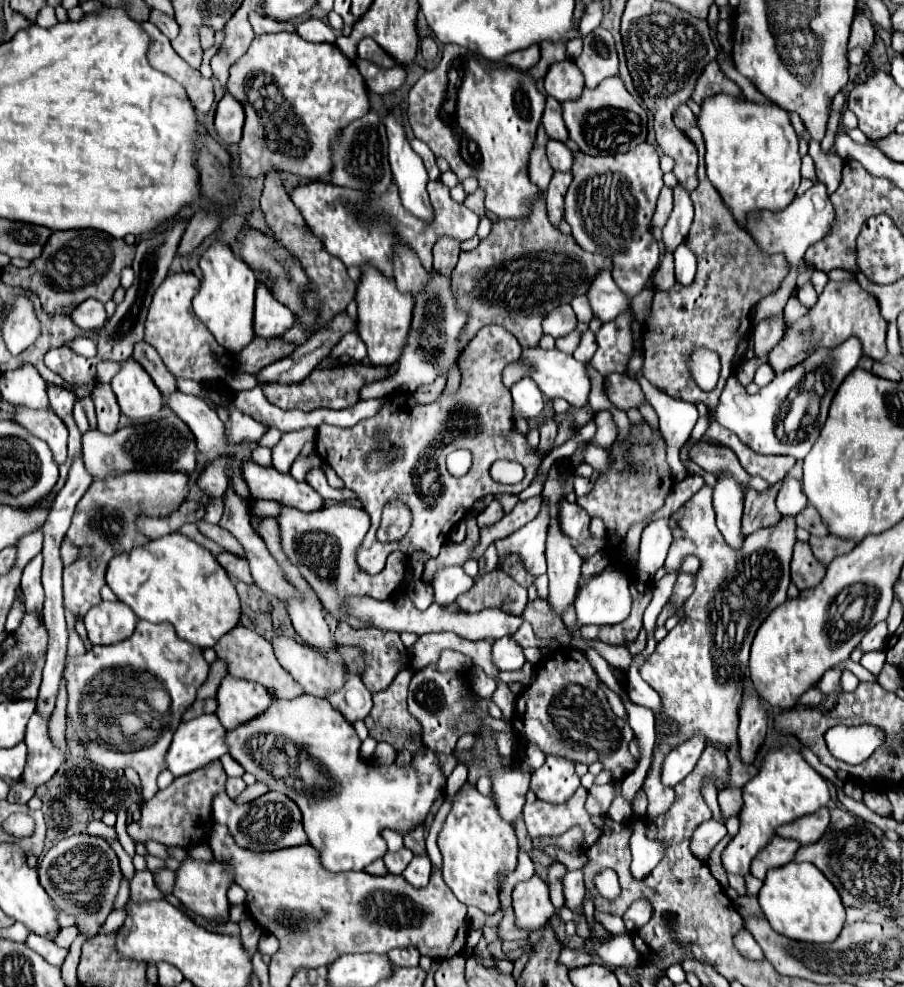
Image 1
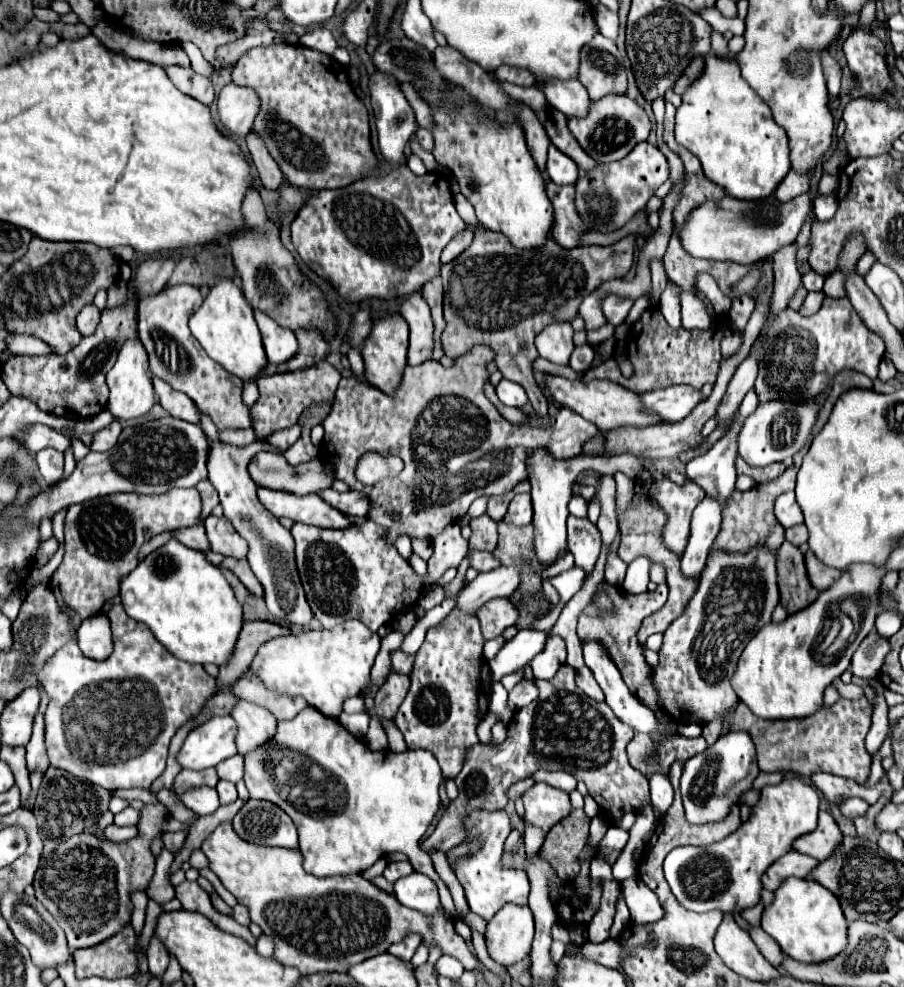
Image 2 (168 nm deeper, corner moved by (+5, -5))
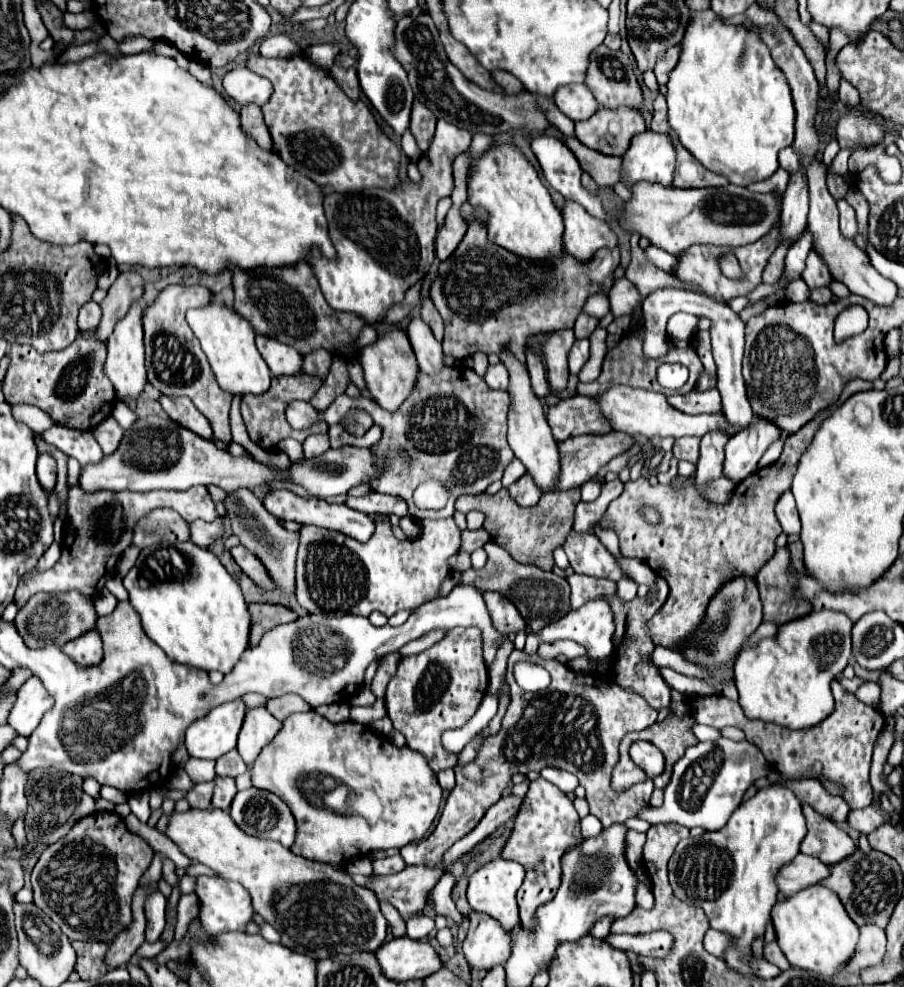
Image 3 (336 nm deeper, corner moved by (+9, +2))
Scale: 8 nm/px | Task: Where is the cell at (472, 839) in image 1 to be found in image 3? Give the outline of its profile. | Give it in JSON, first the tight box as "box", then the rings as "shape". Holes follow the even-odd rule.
{"box":[466,859,524,929],"shape":[[[494,859],[492,863],[486,863],[474,875],[470,875],[468,891],[466,891],[468,903],[470,903],[470,907],[474,911],[480,911],[480,913],[486,913],[490,917],[496,917],[504,925],[504,929],[512,929],[512,927],[516,927],[520,923],[516,893],[518,893],[522,881],[524,881],[524,867],[520,863]]]}

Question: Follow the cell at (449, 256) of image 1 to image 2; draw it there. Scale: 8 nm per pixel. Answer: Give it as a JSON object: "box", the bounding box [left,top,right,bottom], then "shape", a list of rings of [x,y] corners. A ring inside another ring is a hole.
{"box":[422,276,444,360],"shape":[[[440,276],[432,278],[428,284],[424,284],[422,288],[422,298],[426,300],[426,304],[432,310],[432,318],[434,318],[434,340],[436,340],[436,350],[434,350],[434,360],[440,360],[444,356],[442,346],[440,346],[440,334],[444,332],[444,316],[442,316],[442,280]]]}

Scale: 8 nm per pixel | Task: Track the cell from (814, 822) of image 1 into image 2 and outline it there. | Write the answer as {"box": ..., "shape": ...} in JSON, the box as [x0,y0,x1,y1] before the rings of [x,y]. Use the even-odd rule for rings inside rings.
{"box":[794,810,842,862],"shape":[[[822,810],[818,814],[818,828],[808,836],[800,836],[800,840],[796,840],[794,844],[794,850],[800,854],[808,854],[816,858],[818,862],[822,862],[834,854],[840,842],[842,842],[842,832],[838,824],[828,812]]]}

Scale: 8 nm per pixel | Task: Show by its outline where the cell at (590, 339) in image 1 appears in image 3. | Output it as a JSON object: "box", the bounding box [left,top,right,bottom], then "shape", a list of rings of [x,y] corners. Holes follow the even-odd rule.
{"box":[568,339,590,375],"shape":[[[578,339],[574,341],[570,355],[568,355],[568,365],[570,365],[570,373],[578,375],[578,371],[582,369],[582,365],[590,359],[590,341],[588,339]]]}

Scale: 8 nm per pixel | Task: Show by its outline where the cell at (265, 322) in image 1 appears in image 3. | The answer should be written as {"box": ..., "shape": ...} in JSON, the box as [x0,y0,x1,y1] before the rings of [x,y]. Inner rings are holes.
{"box":[256,335,302,375],"shape":[[[256,335],[258,351],[268,363],[272,375],[296,375],[302,369],[302,355],[292,349],[292,345],[284,345],[280,341],[272,341],[272,337]]]}

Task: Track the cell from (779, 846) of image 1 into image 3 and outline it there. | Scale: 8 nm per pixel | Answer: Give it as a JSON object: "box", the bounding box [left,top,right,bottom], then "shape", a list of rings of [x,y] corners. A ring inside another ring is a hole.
{"box":[776,853,828,895],"shape":[[[798,853],[792,863],[780,867],[780,871],[776,873],[776,885],[780,893],[792,895],[808,885],[822,881],[824,877],[828,877],[828,871],[828,865],[820,863],[816,857]]]}

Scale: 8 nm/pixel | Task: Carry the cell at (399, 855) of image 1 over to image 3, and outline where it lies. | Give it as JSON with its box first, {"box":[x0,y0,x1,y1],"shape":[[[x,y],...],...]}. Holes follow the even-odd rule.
{"box":[374,855,406,875],"shape":[[[394,855],[394,857],[386,857],[386,859],[380,859],[380,861],[374,861],[374,875],[388,875],[388,873],[398,873],[406,867],[404,859],[400,855]]]}

